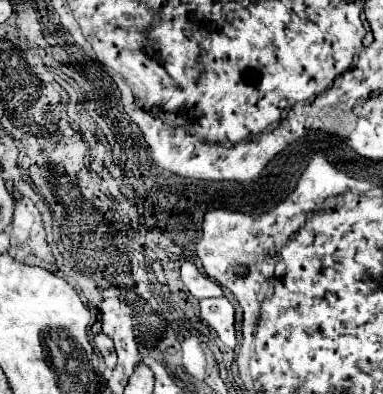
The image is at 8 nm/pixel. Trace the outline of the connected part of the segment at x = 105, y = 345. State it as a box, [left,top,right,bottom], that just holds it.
[93,332,117,368]

